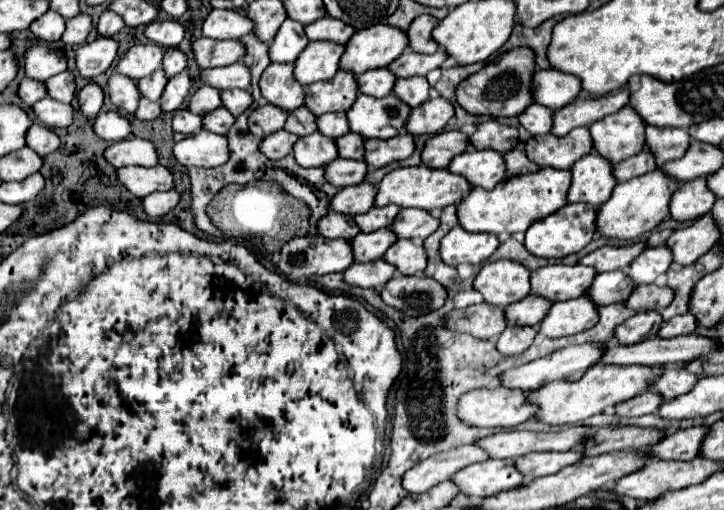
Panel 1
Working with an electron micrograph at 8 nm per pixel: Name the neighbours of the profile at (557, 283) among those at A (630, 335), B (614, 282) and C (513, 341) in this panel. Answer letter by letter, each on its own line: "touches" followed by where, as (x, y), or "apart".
A: apart
B: touches (591, 283)
C: apart

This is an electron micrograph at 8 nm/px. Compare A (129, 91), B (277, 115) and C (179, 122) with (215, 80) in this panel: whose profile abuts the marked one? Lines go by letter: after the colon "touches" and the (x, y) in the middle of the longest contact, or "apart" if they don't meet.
A: apart
B: apart
C: apart

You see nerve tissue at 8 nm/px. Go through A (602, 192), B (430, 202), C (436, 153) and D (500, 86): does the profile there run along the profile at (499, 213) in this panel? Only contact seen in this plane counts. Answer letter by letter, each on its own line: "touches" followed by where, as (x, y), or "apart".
A: touches (569, 186)
B: touches (464, 197)
C: apart
D: apart

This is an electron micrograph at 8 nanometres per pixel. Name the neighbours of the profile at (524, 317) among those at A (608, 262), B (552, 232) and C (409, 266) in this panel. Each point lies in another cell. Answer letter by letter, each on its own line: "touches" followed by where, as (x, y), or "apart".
A: apart
B: apart
C: apart

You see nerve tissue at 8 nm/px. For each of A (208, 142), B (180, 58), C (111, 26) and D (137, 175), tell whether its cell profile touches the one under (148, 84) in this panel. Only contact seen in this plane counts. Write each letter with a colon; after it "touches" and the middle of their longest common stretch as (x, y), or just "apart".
A: apart
B: touches (164, 73)
C: apart
D: apart

